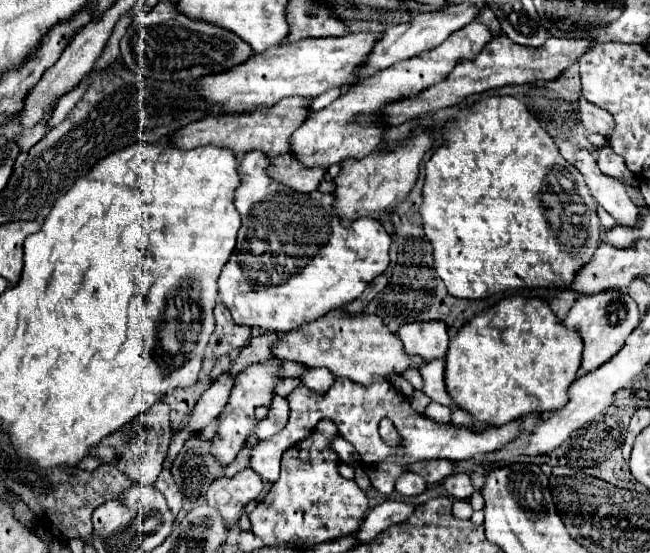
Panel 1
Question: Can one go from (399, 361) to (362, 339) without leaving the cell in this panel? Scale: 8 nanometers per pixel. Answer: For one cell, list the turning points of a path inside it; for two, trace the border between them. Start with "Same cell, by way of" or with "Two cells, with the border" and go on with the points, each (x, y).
Same cell, by way of (389, 343)

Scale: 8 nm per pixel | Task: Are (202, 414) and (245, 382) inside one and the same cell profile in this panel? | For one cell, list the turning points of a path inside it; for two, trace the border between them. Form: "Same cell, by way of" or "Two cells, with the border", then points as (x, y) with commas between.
Two cells, with the border (218, 418), (230, 399), (236, 375)

